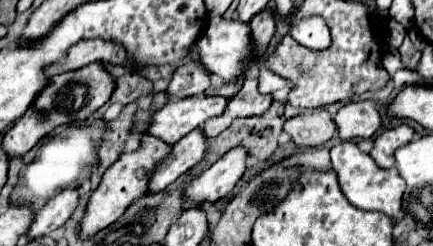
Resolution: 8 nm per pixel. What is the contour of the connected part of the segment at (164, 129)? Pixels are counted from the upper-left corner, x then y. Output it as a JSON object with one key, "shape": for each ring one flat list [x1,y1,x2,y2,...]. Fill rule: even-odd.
{"shape":[[197,94,189,98,169,100,161,110,157,110,151,116,151,126,147,128,147,132,159,136,169,144,175,144,193,128,203,126,207,118,223,114,225,108,227,108,225,96]]}

